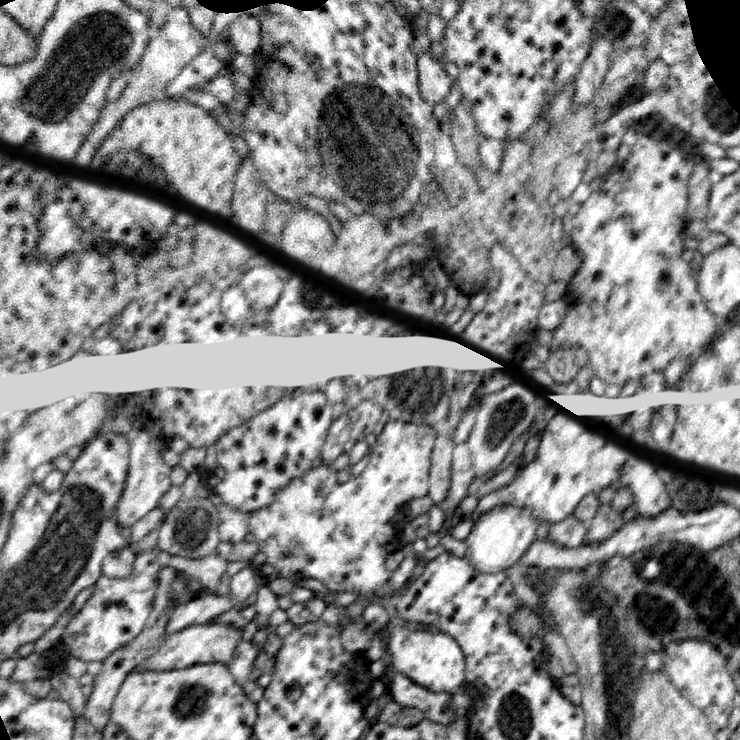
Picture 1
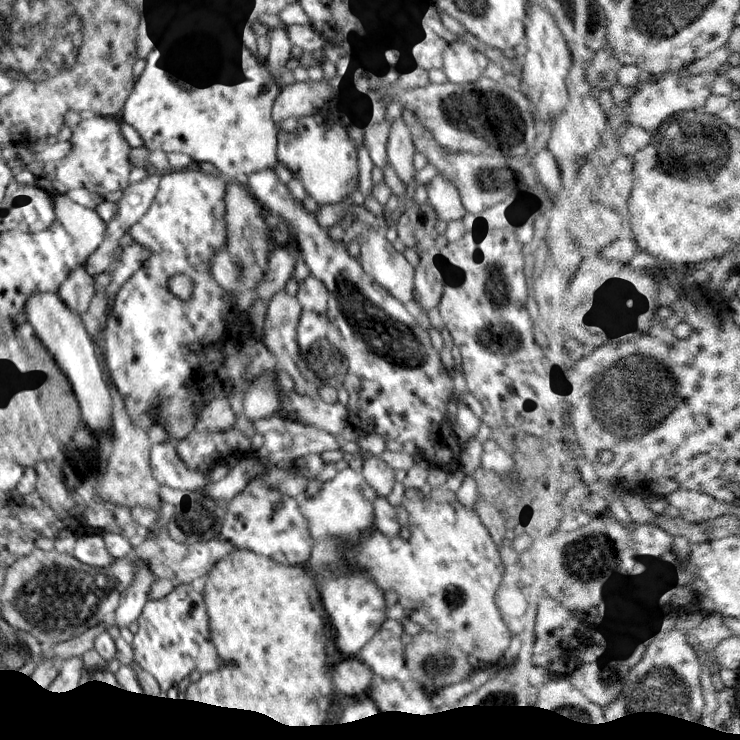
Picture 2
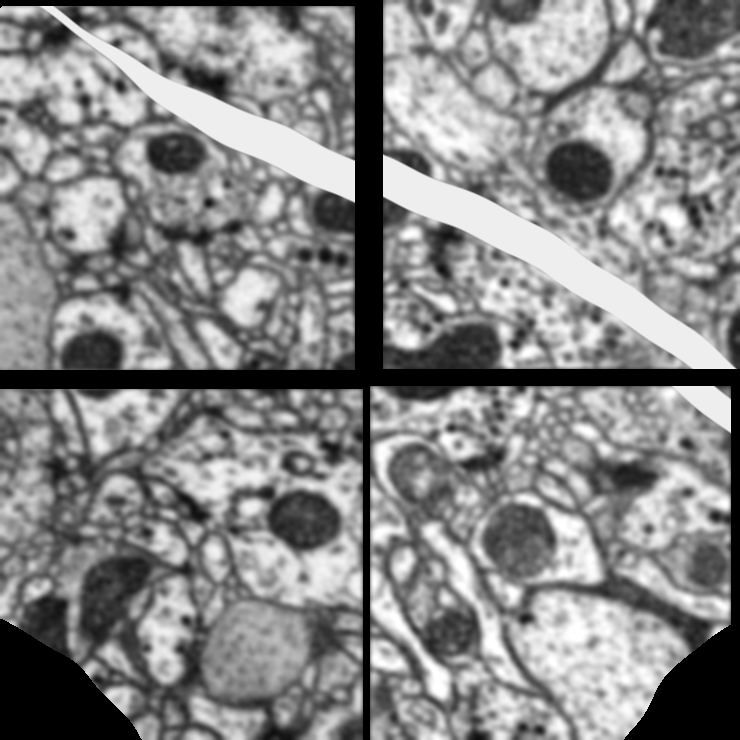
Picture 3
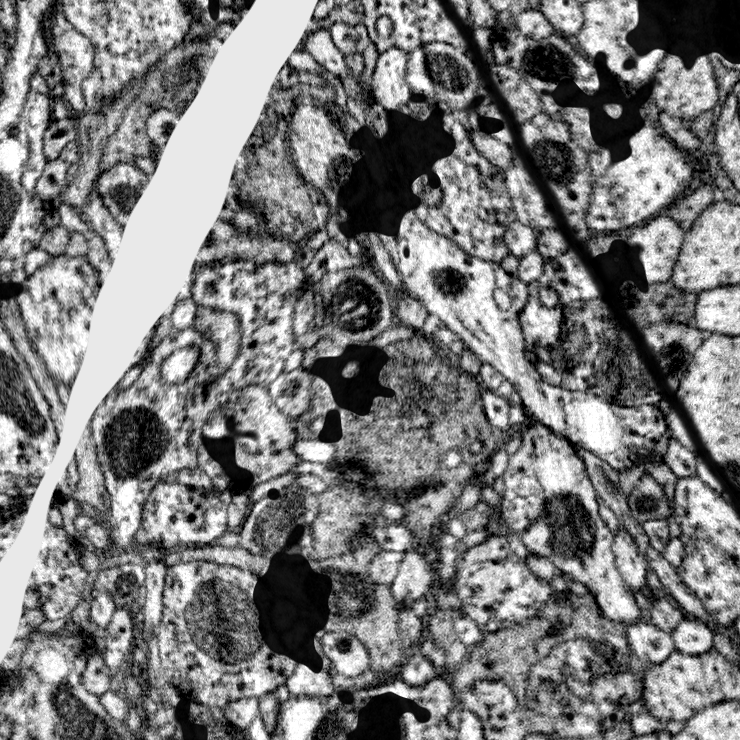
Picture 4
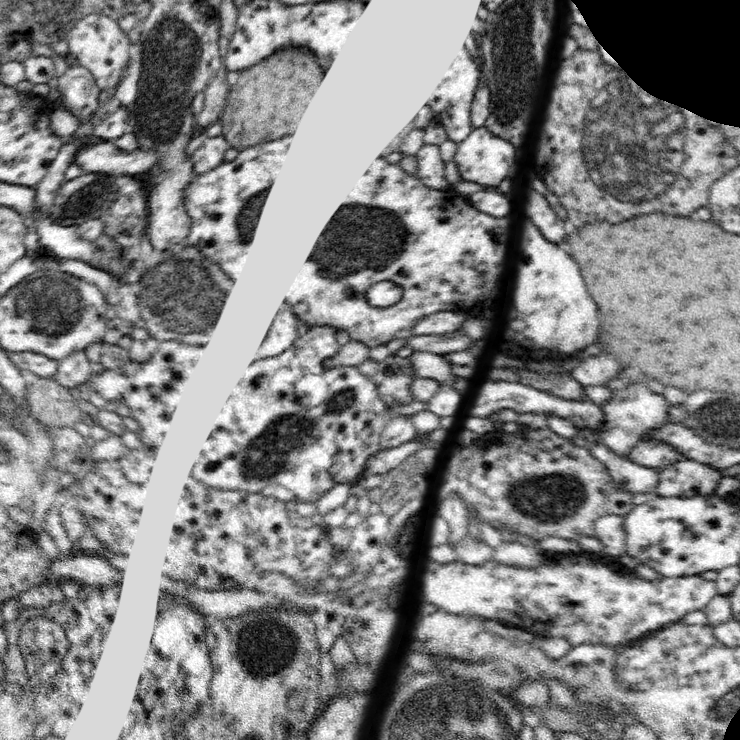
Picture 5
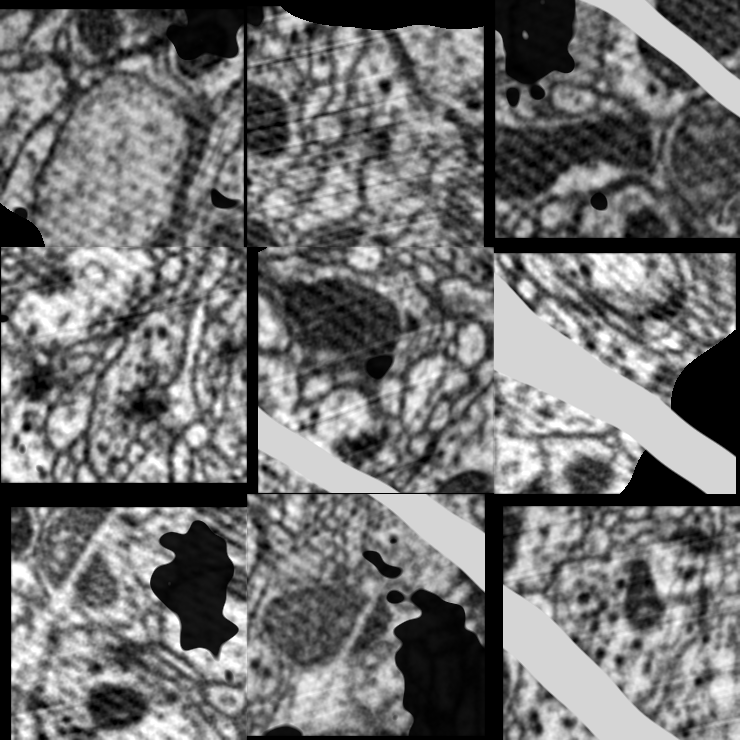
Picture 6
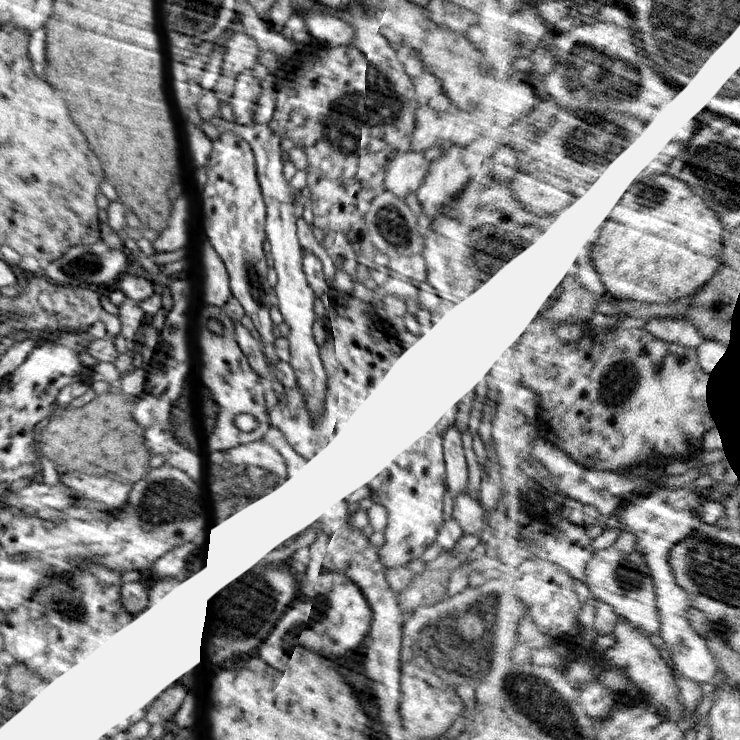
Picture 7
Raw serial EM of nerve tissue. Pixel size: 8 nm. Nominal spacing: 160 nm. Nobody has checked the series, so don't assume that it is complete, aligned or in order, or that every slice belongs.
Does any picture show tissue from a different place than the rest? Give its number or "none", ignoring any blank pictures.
4

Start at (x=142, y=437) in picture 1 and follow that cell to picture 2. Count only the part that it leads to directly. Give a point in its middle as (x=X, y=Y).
(x=460, y=63)

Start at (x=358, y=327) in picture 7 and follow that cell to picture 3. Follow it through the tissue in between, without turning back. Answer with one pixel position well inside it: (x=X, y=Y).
(x=467, y=392)

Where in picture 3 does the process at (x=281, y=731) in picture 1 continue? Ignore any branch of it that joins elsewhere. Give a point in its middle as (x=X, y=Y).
(x=110, y=355)

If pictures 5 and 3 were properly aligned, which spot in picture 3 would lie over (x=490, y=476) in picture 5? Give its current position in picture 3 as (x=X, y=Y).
(x=232, y=192)

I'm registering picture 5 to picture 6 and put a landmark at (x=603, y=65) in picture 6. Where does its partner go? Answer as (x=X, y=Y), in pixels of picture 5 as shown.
(x=241, y=165)

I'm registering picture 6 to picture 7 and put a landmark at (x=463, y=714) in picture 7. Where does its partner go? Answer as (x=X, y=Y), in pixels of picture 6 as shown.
(x=285, y=699)

